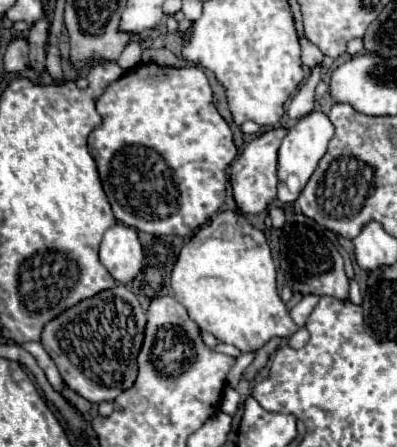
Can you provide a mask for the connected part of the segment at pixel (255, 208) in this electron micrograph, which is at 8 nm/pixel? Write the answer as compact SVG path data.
M269 129L263 135L255 137L243 153L231 163L231 189L233 189L233 199L237 207L245 215L259 215L263 213L277 195L277 151L281 145L281 139L285 137L285 129Z

